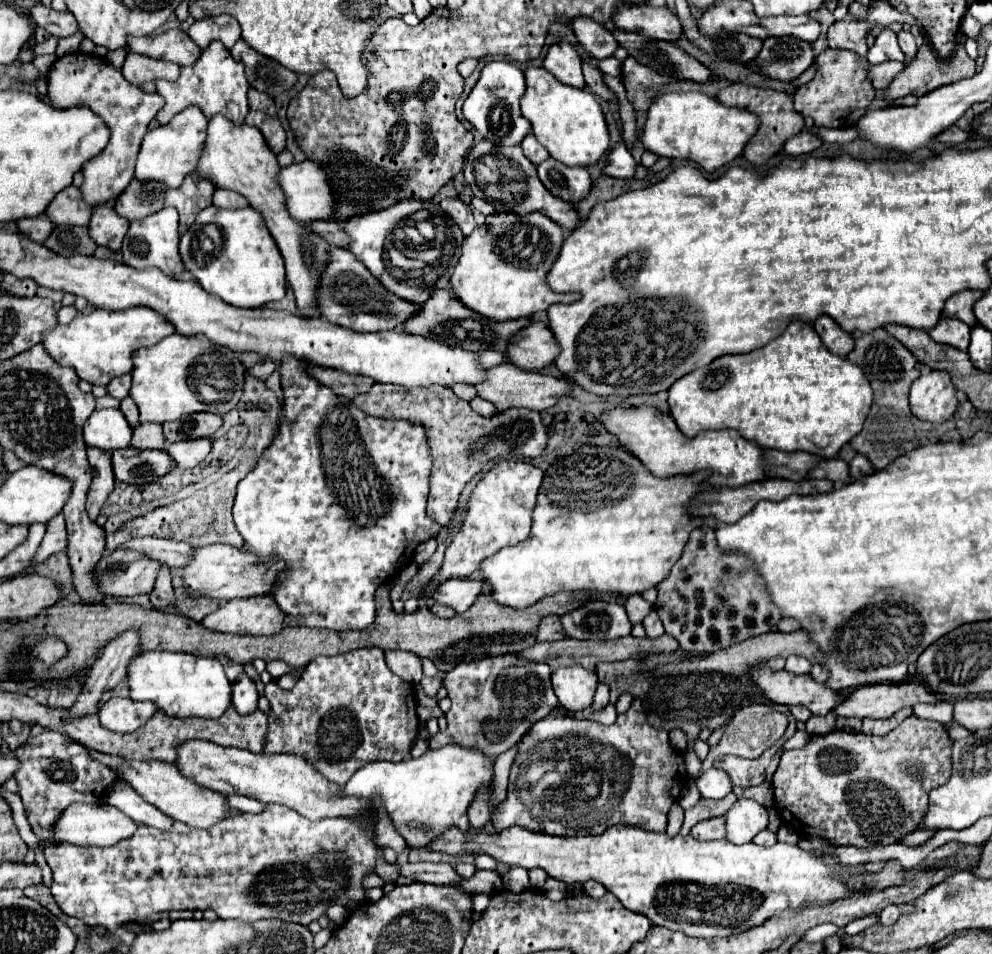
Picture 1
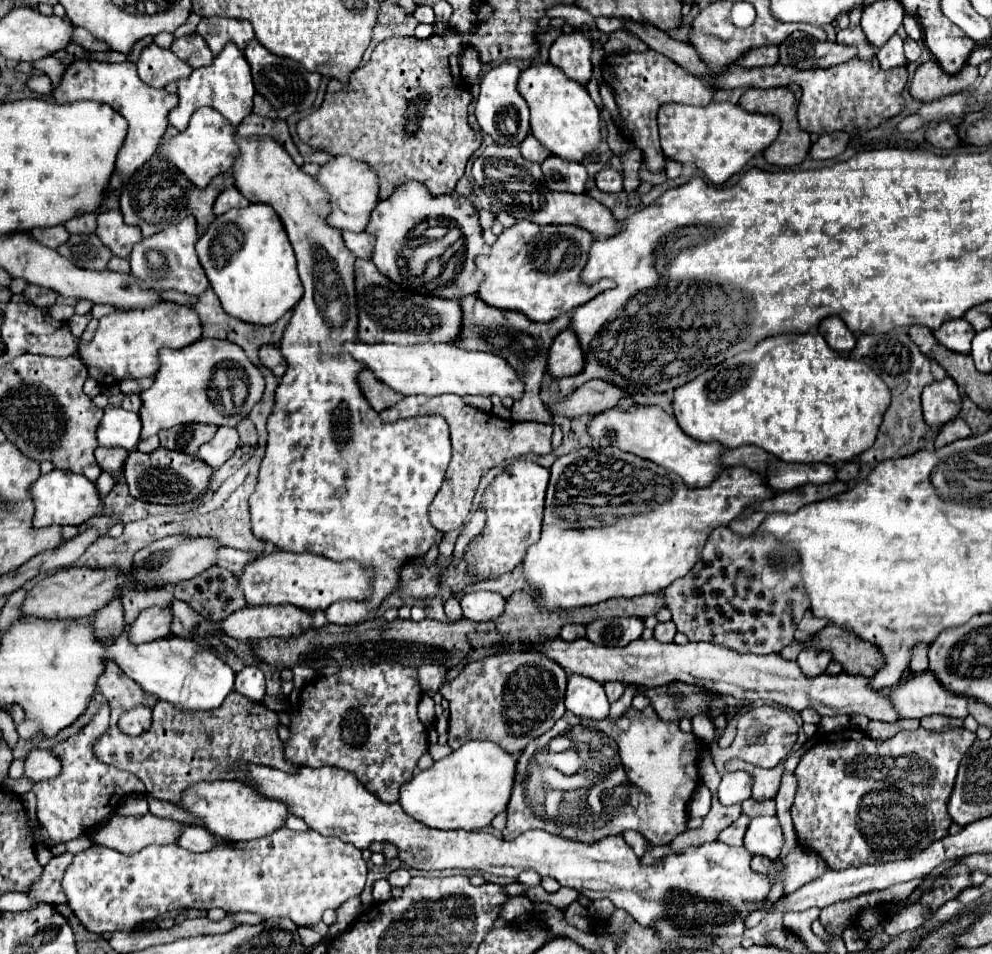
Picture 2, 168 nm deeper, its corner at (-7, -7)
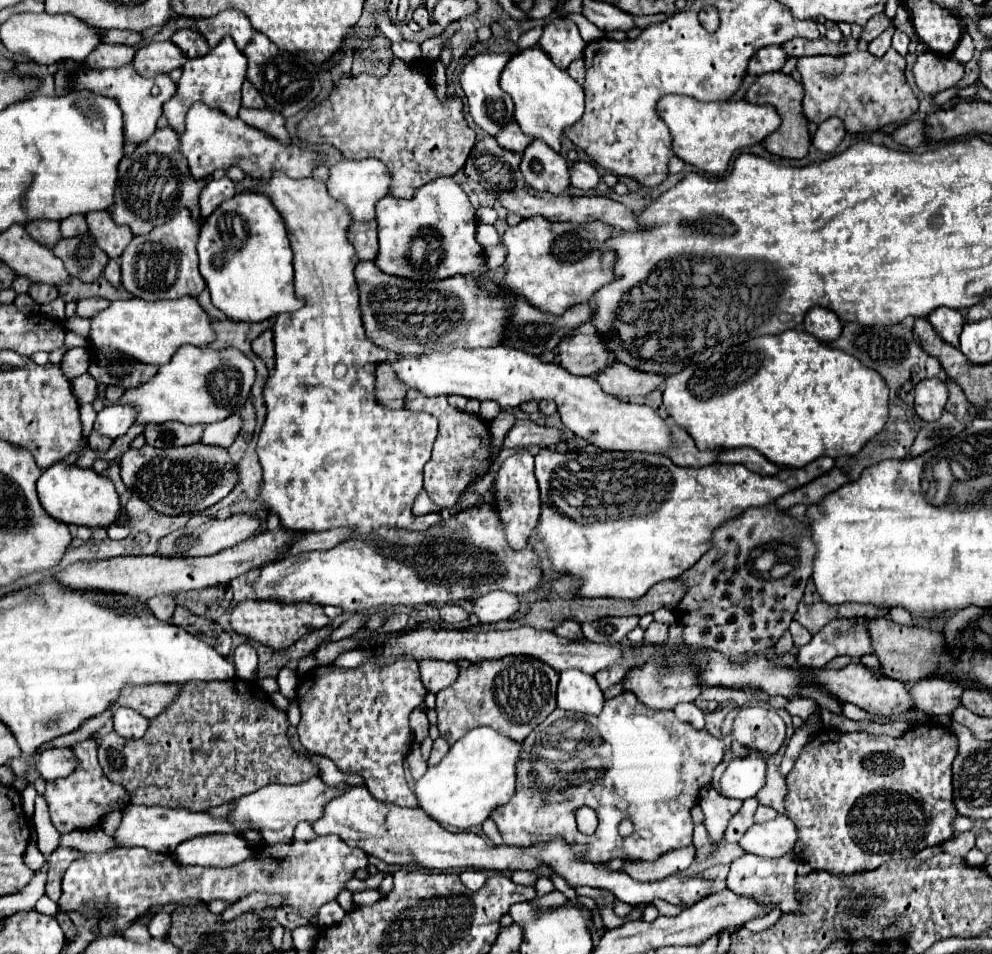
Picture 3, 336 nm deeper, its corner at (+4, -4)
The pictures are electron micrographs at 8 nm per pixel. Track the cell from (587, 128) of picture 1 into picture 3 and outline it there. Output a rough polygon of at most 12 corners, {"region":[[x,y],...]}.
{"region":[[540,46],[514,54],[500,88],[530,138],[560,152],[584,90]]}

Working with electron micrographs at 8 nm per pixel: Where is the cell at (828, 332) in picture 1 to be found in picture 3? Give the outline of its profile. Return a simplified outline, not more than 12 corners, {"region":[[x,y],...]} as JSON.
{"region":[[812,308],[804,328],[822,342],[842,332],[842,322],[828,308]]}

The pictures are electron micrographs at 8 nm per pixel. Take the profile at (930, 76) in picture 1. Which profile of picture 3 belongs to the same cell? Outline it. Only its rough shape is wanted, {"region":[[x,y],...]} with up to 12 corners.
{"region":[[926,50],[912,74],[922,92],[938,94],[962,80],[952,56]]}

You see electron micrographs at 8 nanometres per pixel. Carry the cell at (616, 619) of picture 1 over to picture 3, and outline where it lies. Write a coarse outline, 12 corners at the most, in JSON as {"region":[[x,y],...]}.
{"region":[[638,616],[600,618],[582,624],[590,642],[620,644]]}

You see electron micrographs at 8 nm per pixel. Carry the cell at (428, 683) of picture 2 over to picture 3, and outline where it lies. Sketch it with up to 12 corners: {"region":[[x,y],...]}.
{"region":[[422,660],[420,674],[428,692],[452,684],[460,668],[456,662]]}

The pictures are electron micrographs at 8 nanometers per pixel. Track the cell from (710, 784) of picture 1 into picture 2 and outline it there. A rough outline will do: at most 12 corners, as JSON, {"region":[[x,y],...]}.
{"region":[[745,771],[725,773],[717,789],[723,805],[751,797],[751,777]]}

